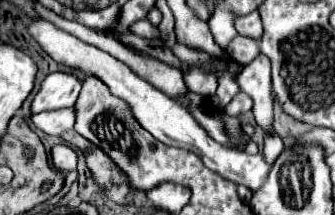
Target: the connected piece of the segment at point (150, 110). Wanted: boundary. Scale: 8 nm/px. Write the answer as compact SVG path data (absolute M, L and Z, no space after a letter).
M37 19L29 27L29 33L41 43L41 47L59 65L77 69L83 75L95 75L97 79L101 79L111 89L113 95L125 99L129 103L129 107L133 109L135 119L155 139L159 139L165 145L173 145L173 147L179 147L179 149L187 149L191 153L197 153L203 159L205 167L209 167L211 171L219 173L221 177L225 177L225 179L229 179L229 181L233 181L237 185L243 185L243 187L247 187L251 191L259 191L261 189L263 179L269 173L269 165L265 165L261 153L249 155L249 153L245 153L241 149L231 149L231 147L219 145L213 137L209 137L209 133L199 123L195 123L195 117L191 117L191 113L185 107L177 105L173 99L169 99L165 93L161 93L159 89L155 89L151 83L147 83L145 79L141 79L139 75L135 75L125 63L117 61L115 57L111 57L109 53L105 53L105 51L101 51L101 49L97 49L93 45L87 45L87 43L79 41L77 37L69 35L67 31L61 31L53 23L49 23L45 19Z

